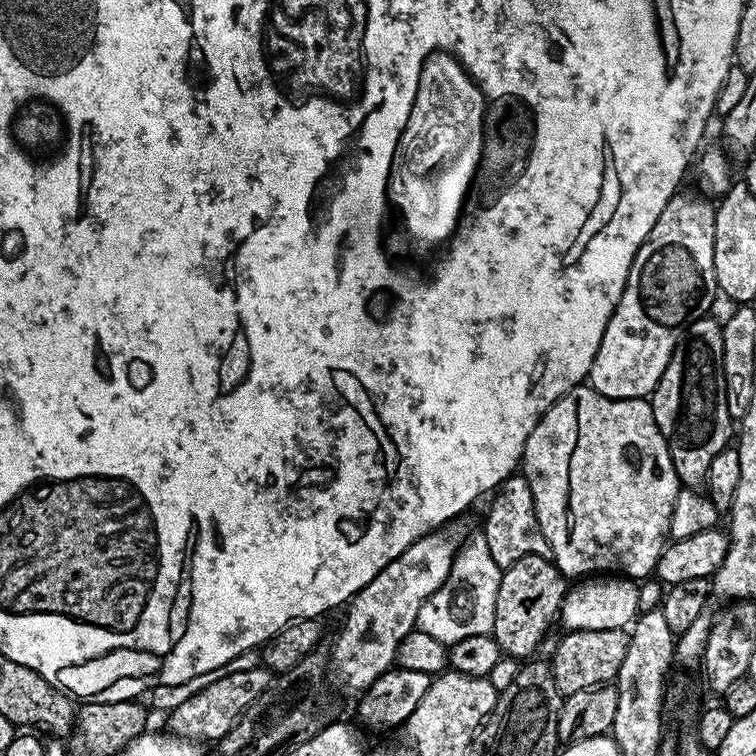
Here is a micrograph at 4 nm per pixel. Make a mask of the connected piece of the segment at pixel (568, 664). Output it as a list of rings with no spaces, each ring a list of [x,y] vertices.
[[[578,629],[565,631],[563,635],[552,656],[550,655],[554,682],[561,697],[574,694],[578,690],[608,686],[615,681],[622,666],[622,658],[626,658],[629,633],[625,629]]]

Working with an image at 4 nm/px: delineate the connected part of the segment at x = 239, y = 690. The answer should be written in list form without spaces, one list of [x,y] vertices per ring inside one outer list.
[[[263,666],[240,668],[237,672],[231,672],[209,679],[207,681],[209,684],[205,688],[198,689],[193,696],[186,697],[181,704],[174,705],[172,713],[168,716],[167,731],[173,736],[187,740],[219,742],[239,722],[248,707],[258,698],[262,698],[262,694],[274,683],[273,673]]]

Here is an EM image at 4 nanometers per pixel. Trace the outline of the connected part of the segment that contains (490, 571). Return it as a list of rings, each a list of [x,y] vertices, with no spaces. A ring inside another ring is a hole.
[[[476,530],[464,549],[453,555],[447,582],[418,610],[416,628],[449,646],[462,642],[462,638],[474,638],[474,634],[491,633],[501,571],[494,558],[490,558],[483,531]]]

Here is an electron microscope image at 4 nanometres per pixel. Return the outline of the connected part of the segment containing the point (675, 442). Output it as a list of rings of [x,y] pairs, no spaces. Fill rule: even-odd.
[[[712,319],[694,320],[684,329],[675,350],[672,351],[670,362],[650,397],[654,422],[658,422],[658,430],[662,430],[662,438],[670,450],[670,458],[674,462],[674,470],[681,485],[697,490],[705,487],[710,462],[714,462],[722,449],[729,447],[734,436],[734,421],[726,410],[726,382],[722,370],[722,324],[719,319]]]

